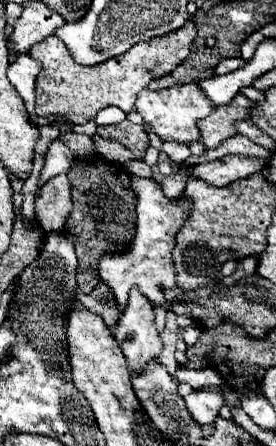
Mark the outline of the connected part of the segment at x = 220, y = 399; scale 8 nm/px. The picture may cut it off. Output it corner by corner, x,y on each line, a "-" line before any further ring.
220,386
220,390
222,392
192,392
184,398
186,408
194,420
198,420
200,424
212,424
224,404
226,394
232,392
228,386

